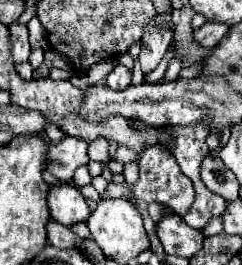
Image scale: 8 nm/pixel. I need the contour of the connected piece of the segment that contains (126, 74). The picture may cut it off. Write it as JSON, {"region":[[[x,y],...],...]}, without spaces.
{"region":[[[117,65],[109,75],[107,75],[107,85],[111,89],[125,89],[131,83],[131,71],[125,69],[123,65]]]}

